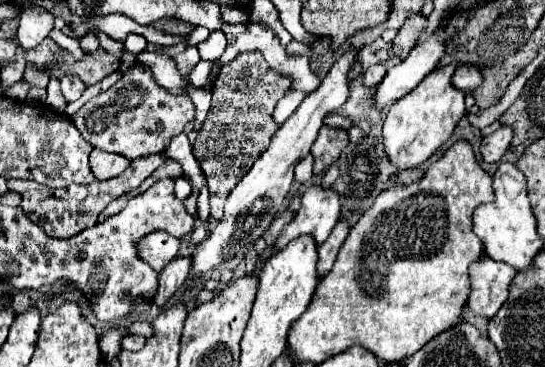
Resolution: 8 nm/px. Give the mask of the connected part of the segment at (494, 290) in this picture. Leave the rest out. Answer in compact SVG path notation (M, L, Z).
M482 256L470 266L470 296L466 306L480 316L492 318L508 298L508 286L516 268Z

